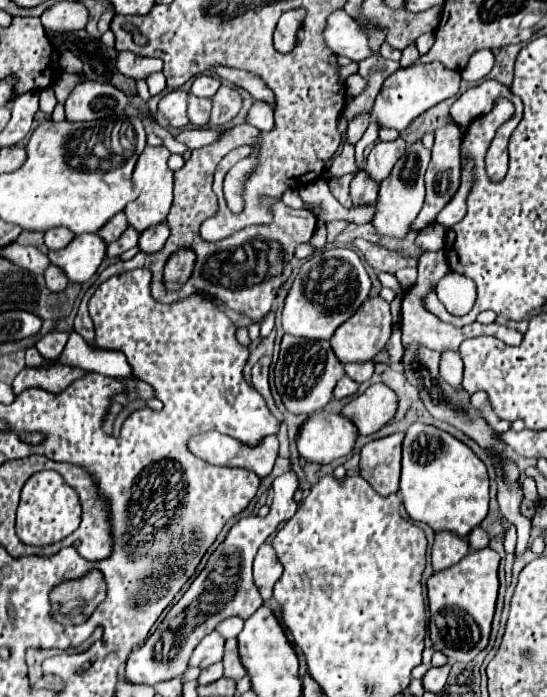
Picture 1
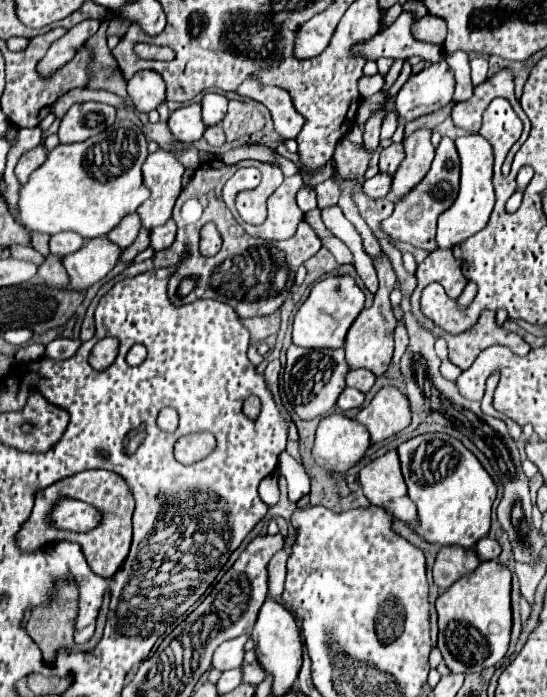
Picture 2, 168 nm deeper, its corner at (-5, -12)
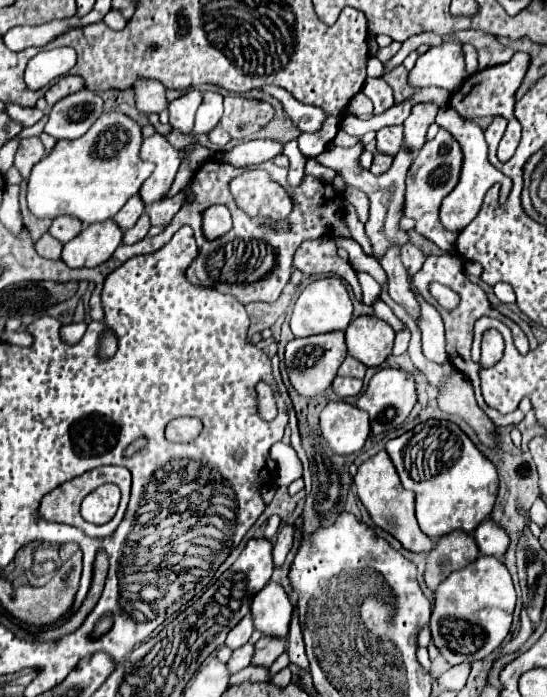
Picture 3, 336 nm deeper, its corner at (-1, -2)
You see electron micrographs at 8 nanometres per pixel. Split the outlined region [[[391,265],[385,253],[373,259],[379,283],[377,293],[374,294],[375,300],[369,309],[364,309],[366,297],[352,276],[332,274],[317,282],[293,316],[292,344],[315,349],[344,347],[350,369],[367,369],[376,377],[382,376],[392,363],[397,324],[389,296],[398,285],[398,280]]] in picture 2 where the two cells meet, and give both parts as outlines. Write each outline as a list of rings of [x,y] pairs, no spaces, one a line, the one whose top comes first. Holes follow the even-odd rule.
[[[380,253],[373,259],[373,267],[379,280],[377,293],[374,294],[373,305],[369,309],[363,309],[360,316],[355,319],[347,332],[344,342],[346,362],[350,369],[367,369],[380,377],[388,370],[392,363],[394,353],[394,331],[397,320],[393,316],[390,292],[398,285],[397,275],[389,258],[385,253]]]
[[[328,275],[310,289],[309,296],[297,308],[292,320],[292,344],[304,348],[339,349],[347,332],[364,309],[366,297],[352,276]]]

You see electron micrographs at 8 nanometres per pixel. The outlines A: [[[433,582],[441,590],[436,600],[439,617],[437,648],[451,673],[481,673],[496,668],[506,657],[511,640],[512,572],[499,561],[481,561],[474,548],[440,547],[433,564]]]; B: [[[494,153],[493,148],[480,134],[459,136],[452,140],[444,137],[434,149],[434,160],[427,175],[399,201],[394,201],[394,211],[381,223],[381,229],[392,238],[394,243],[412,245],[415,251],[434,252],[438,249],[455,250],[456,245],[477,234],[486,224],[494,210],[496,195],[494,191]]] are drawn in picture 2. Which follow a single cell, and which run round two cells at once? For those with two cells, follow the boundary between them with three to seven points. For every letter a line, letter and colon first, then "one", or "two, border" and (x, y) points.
A: two, border (481, 561), (470, 573), (461, 576), (441, 591)
B: two, border (454, 140), (459, 157), (459, 186), (454, 200), (437, 218), (435, 241), (438, 248)

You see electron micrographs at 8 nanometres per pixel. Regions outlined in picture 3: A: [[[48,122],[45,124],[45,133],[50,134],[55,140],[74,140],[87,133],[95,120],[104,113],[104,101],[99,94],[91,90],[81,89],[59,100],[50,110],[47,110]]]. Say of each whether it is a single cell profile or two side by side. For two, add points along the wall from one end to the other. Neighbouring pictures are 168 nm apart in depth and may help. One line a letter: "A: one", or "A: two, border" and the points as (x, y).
A: one

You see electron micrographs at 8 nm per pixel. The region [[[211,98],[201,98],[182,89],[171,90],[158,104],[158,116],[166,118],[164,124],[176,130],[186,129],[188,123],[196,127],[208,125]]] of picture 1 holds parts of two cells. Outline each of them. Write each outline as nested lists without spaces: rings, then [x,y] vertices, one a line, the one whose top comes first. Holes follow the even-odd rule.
[[[182,89],[171,90],[162,96],[162,100],[158,104],[158,116],[166,118],[164,124],[170,125],[176,130],[186,129],[190,119],[187,115],[187,98],[188,93]]]
[[[188,93],[187,115],[191,124],[196,127],[208,125],[211,108],[211,98],[201,98],[195,94]]]

